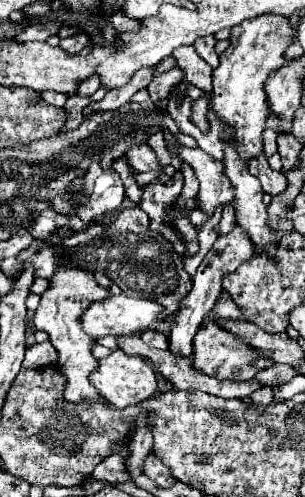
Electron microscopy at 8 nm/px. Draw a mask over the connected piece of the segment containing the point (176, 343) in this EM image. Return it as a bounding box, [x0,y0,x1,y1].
[169,226,255,356]

